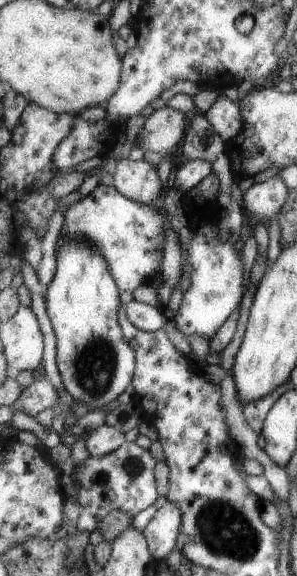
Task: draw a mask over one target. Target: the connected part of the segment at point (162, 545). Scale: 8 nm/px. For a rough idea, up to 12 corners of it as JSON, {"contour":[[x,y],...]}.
{"contour":[[168,501],[143,530],[154,559],[176,551],[182,510]]}

